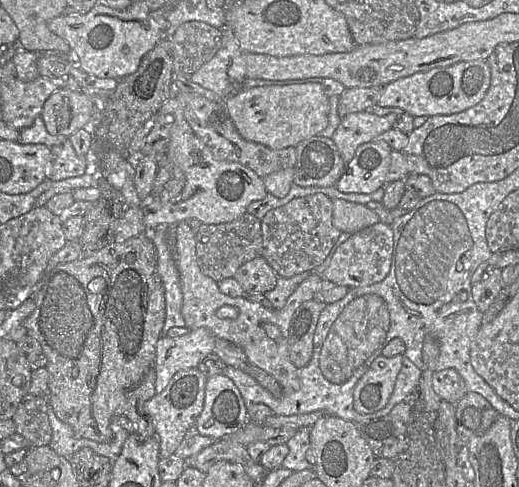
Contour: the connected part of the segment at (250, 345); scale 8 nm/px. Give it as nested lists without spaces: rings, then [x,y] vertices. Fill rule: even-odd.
[[[181,221],[174,226],[174,261],[179,273],[181,291],[183,294],[182,315],[189,330],[206,328],[216,338],[225,339],[240,347],[249,361],[264,370],[280,384],[282,392],[294,393],[300,389],[299,369],[293,365],[288,351],[288,330],[291,319],[304,302],[315,298],[320,289],[322,277],[311,274],[307,277],[287,299],[281,309],[267,309],[258,303],[249,301],[245,296],[230,297],[219,290],[218,283],[204,275],[197,263],[195,231],[187,221]],[[263,325],[276,325],[282,338],[270,339],[263,329]]]

